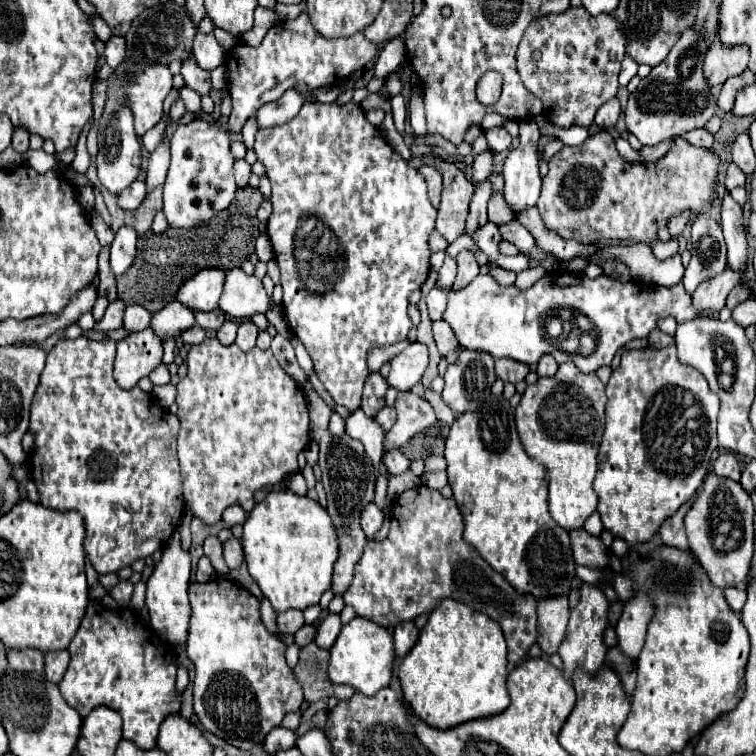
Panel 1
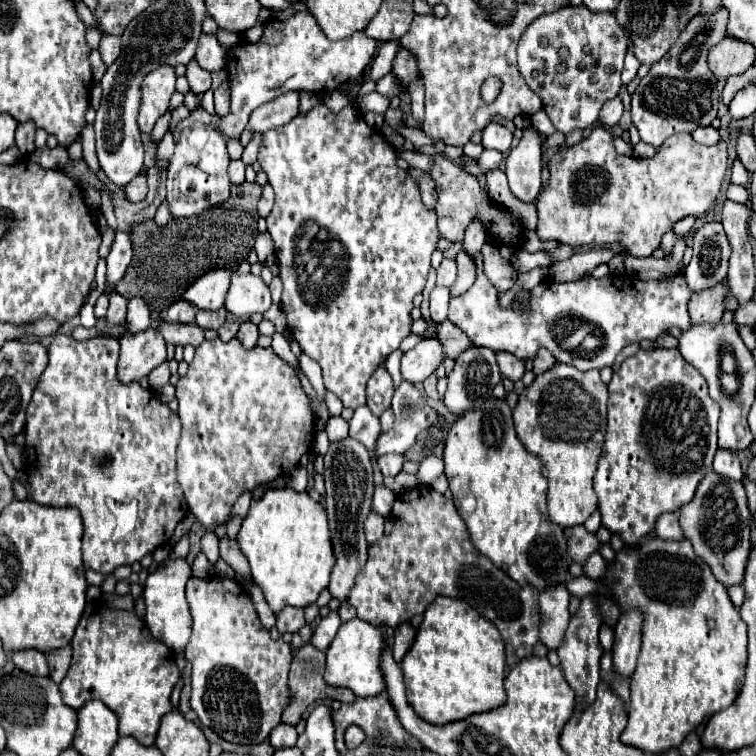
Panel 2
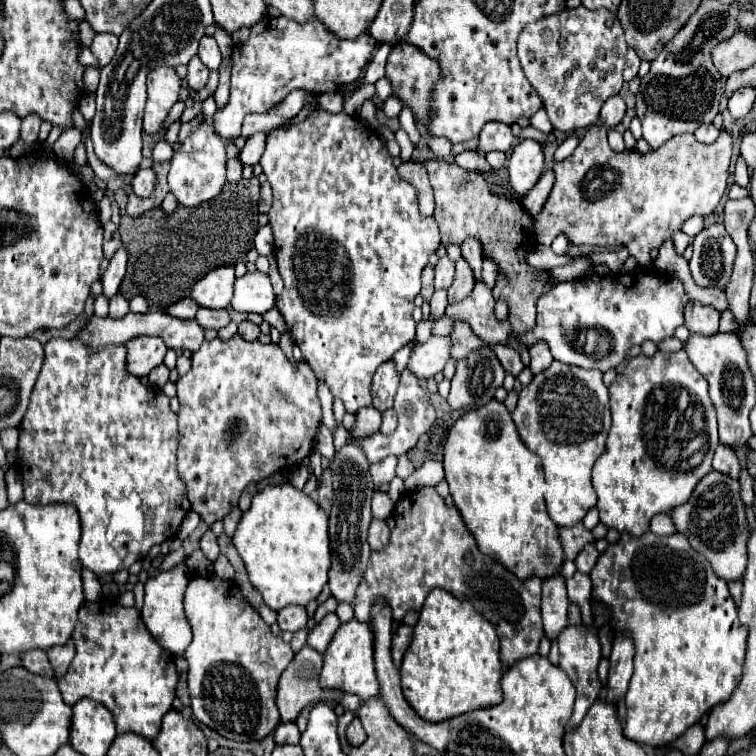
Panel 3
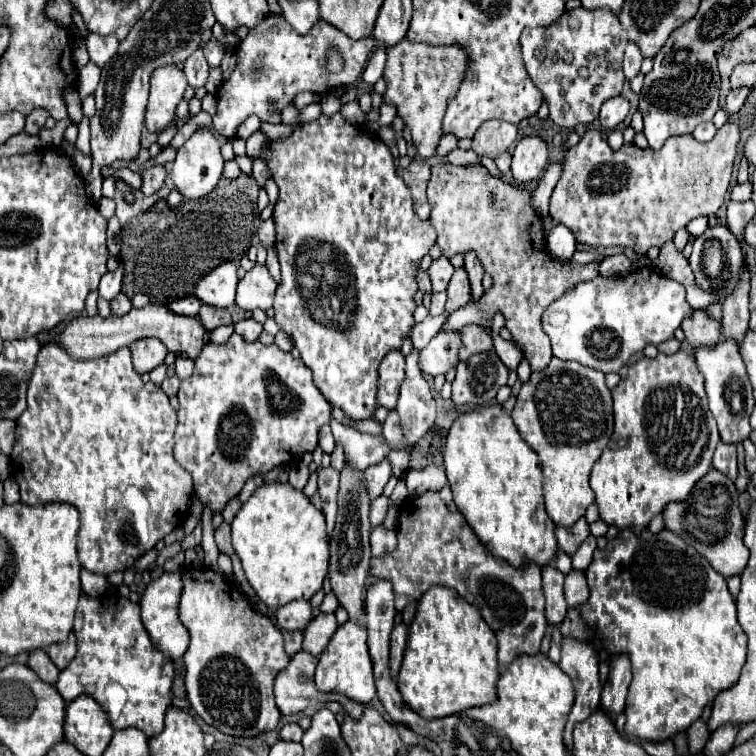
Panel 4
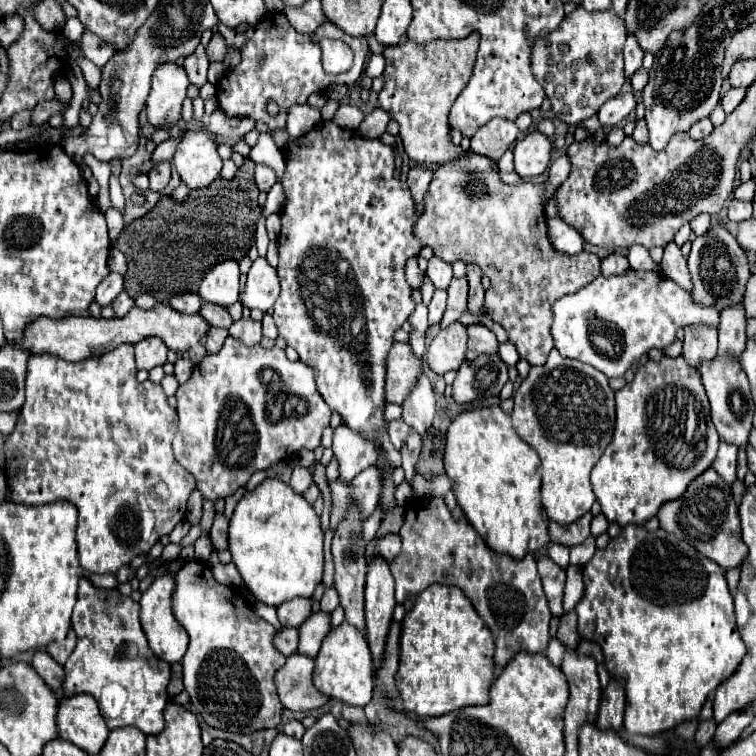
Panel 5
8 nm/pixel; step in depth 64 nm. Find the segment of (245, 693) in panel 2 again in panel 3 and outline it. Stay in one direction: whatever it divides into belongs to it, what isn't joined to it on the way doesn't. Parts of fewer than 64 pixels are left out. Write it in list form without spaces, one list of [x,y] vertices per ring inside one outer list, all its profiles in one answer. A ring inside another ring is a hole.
[[[192,576],[184,594],[184,610],[194,634],[192,644],[184,652],[190,666],[188,690],[194,716],[228,740],[264,740],[280,724],[276,690],[282,672],[294,658],[290,644],[270,632],[270,626],[264,624],[260,614],[248,604],[234,580],[220,580],[218,576]]]

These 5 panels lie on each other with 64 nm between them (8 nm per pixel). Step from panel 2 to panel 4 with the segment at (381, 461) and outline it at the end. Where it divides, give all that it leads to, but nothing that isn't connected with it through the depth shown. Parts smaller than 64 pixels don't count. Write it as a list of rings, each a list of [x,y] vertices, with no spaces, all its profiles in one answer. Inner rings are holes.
[[[382,460],[380,464],[374,464],[374,466],[366,468],[364,476],[366,476],[366,486],[368,486],[368,492],[370,492],[370,498],[374,500],[376,496],[382,494],[386,482],[390,480],[392,464],[388,460]]]

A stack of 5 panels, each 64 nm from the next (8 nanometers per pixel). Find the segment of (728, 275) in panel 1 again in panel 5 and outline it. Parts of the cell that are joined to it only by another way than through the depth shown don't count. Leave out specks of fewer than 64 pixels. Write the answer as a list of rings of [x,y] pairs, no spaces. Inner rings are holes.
[[[690,324],[684,328],[684,356],[692,368],[702,360],[714,358],[718,350],[718,328],[706,324]]]

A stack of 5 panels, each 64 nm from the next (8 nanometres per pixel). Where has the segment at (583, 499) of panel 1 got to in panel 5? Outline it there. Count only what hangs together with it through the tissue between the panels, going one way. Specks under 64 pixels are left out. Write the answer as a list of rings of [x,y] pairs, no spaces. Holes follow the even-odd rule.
[[[556,350],[550,352],[544,368],[530,368],[528,378],[514,394],[512,424],[520,438],[526,440],[542,460],[542,504],[552,522],[568,526],[580,516],[584,516],[594,504],[596,496],[590,484],[590,470],[602,456],[604,448],[610,444],[614,434],[614,422],[614,390],[608,388],[608,378],[600,370],[586,366],[578,360],[564,358]]]

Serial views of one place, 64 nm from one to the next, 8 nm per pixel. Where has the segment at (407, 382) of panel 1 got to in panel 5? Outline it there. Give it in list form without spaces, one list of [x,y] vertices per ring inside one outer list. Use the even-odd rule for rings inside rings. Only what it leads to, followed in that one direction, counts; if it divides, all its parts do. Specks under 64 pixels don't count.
[[[454,322],[448,328],[440,330],[428,346],[428,354],[424,362],[436,374],[446,374],[450,370],[458,370],[466,360],[466,326]]]

